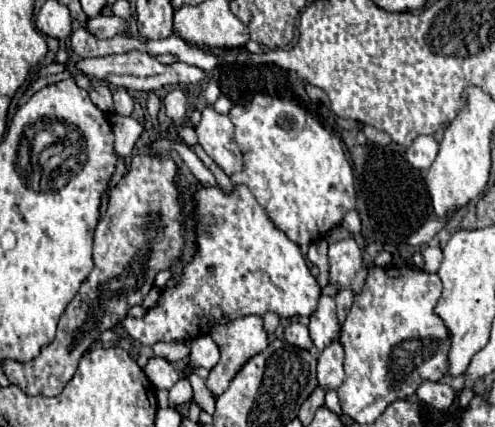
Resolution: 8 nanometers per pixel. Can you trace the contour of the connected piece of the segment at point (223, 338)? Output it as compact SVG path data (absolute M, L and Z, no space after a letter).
M242 315L236 319L230 319L226 323L216 323L208 329L208 337L212 337L212 341L220 347L220 361L216 363L216 367L210 371L210 377L206 381L208 389L212 391L212 395L220 395L232 381L232 377L236 375L236 371L252 357L258 355L260 351L264 351L264 347L268 347L268 335L262 323L260 315Z

